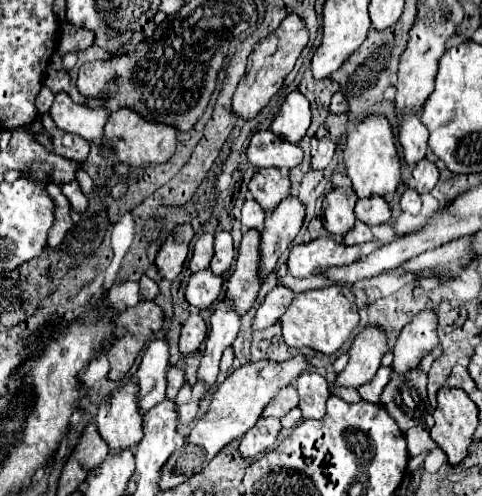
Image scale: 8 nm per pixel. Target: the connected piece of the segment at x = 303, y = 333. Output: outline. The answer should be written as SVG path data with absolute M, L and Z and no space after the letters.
M327 286L301 292L293 298L287 312L279 318L283 340L291 348L313 348L321 354L333 354L343 342L351 338L353 328L359 322L355 296L349 286Z

